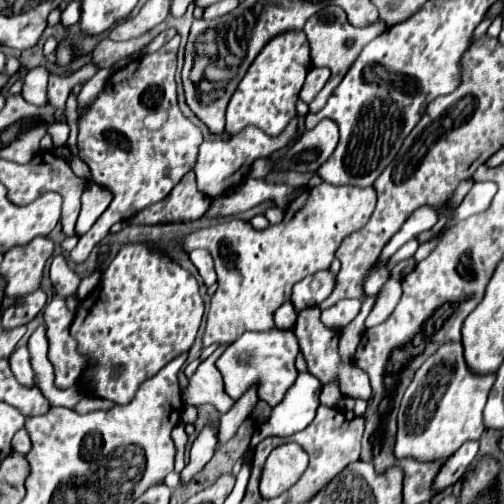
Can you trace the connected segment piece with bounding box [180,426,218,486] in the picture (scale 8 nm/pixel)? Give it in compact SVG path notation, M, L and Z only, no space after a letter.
M204 428L202 432L198 432L194 444L192 444L192 452L190 452L190 462L186 464L186 468L180 472L180 484L186 486L188 482L192 482L192 478L206 466L206 462L214 456L218 438L216 438L216 430L214 428Z

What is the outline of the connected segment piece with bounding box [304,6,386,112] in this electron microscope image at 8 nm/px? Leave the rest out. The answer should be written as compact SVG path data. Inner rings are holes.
M328 6L326 10L320 10L318 14L314 14L312 18L308 18L304 32L310 40L310 56L312 56L312 66L328 66L332 70L332 76L328 80L328 84L320 90L320 94L310 102L310 112L318 112L324 108L324 104L328 102L328 98L332 96L332 92L336 90L336 86L344 80L344 74L350 70L352 62L356 62L356 58L360 56L360 50L374 40L378 34L382 34L386 28L384 20L378 20L376 24L368 26L368 28L356 28L352 26L348 18L340 8L340 6Z

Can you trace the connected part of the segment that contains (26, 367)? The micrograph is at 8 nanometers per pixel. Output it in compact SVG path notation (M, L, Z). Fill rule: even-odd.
M18 348L12 356L10 356L10 368L12 368L12 374L16 376L16 380L22 384L22 386L36 386L36 380L34 380L34 370L30 366L30 354L26 348Z

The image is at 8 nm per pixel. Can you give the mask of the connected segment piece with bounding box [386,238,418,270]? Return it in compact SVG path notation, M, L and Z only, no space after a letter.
M412 238L410 242L406 242L388 262L386 262L386 268L388 270L392 270L394 268L394 264L398 264L398 262L402 262L402 260L408 260L410 256L414 256L414 252L416 252L416 248L418 248L418 240L416 238Z

